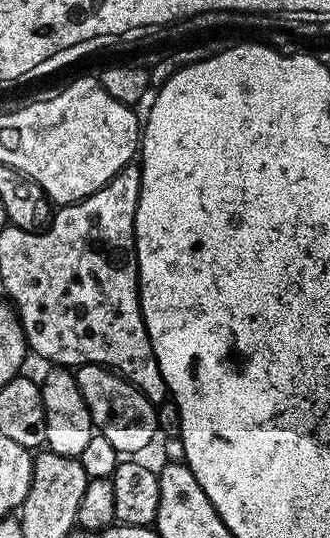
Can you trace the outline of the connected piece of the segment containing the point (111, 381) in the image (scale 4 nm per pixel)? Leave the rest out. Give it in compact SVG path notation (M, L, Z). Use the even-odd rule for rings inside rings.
M78 365L75 369L75 376L79 383L79 395L83 395L83 403L87 403L87 411L91 411L93 428L102 437L110 441L111 447L115 447L118 455L141 455L141 452L153 441L153 436L158 436L157 410L154 402L143 395L128 379L120 373L106 369L103 365Z

